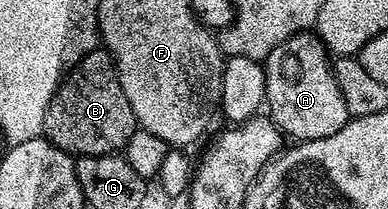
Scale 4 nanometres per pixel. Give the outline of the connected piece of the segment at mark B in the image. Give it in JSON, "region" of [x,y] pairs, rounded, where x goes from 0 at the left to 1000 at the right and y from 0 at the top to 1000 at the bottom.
{"region":[[[245,239],[160,368],[134,488],[124,488],[108,627],[116,665],[198,756],[312,732],[353,612],[356,574],[330,507],[330,469],[320,469],[291,268]]]}

